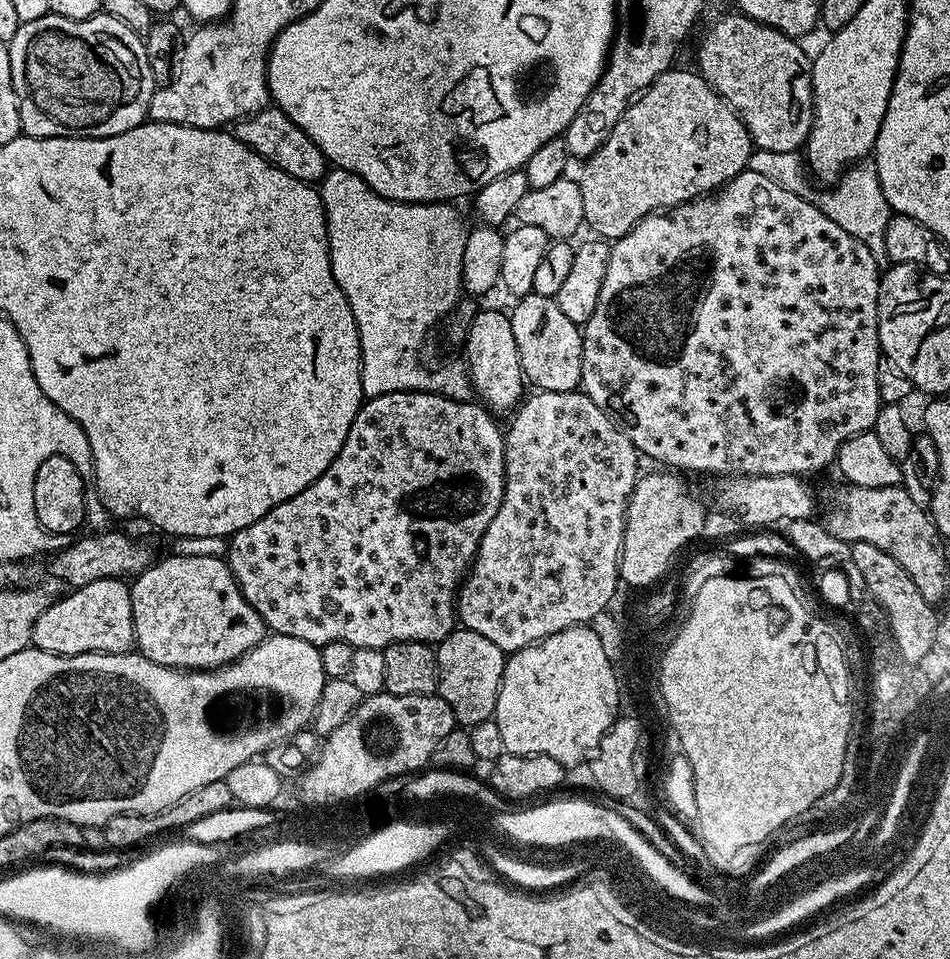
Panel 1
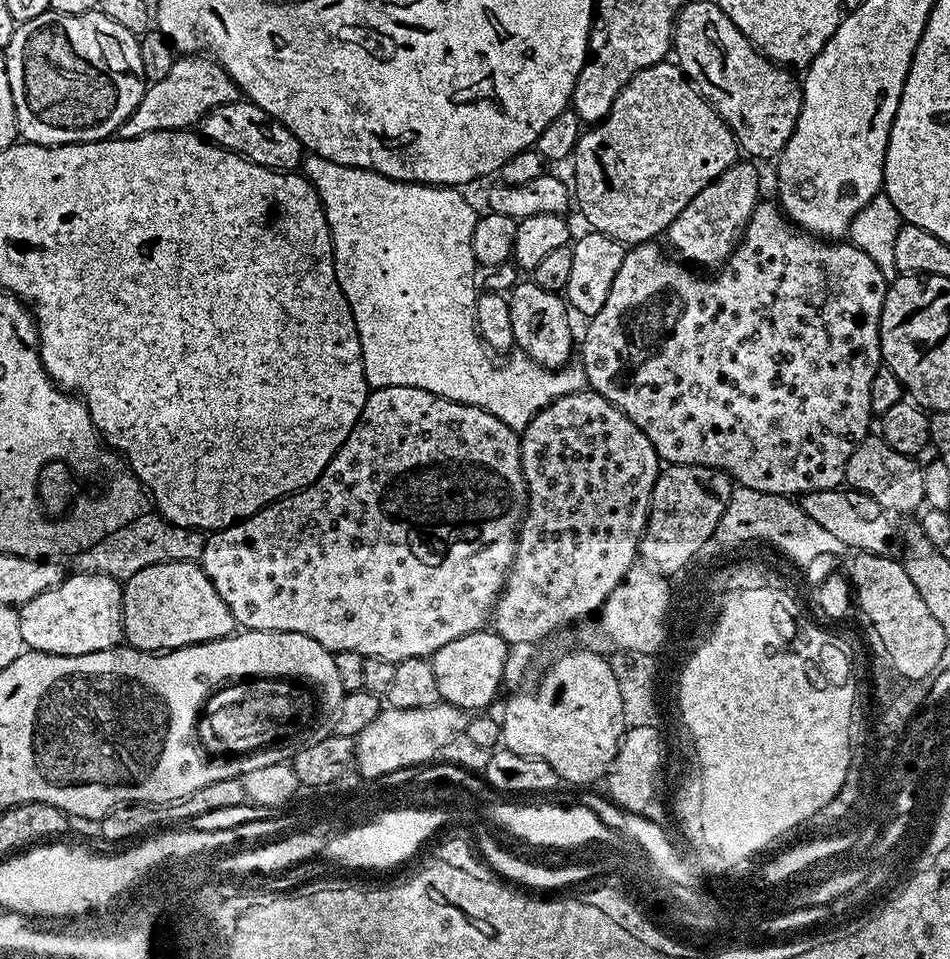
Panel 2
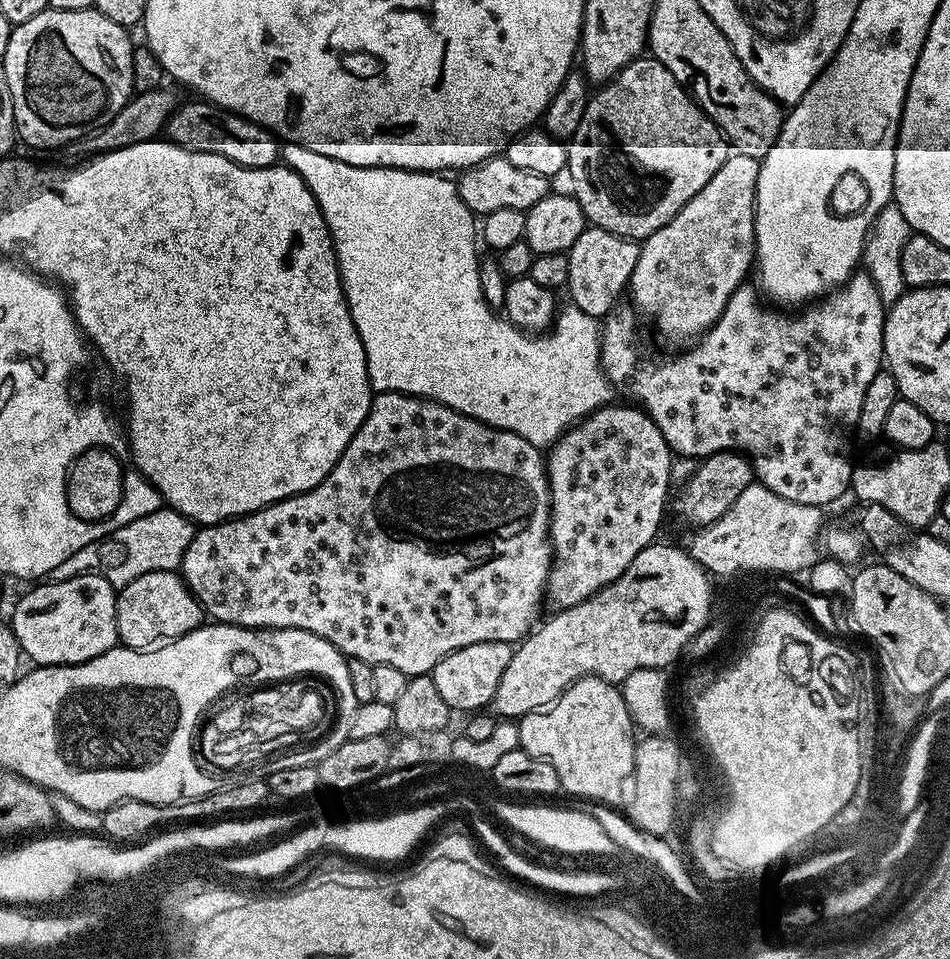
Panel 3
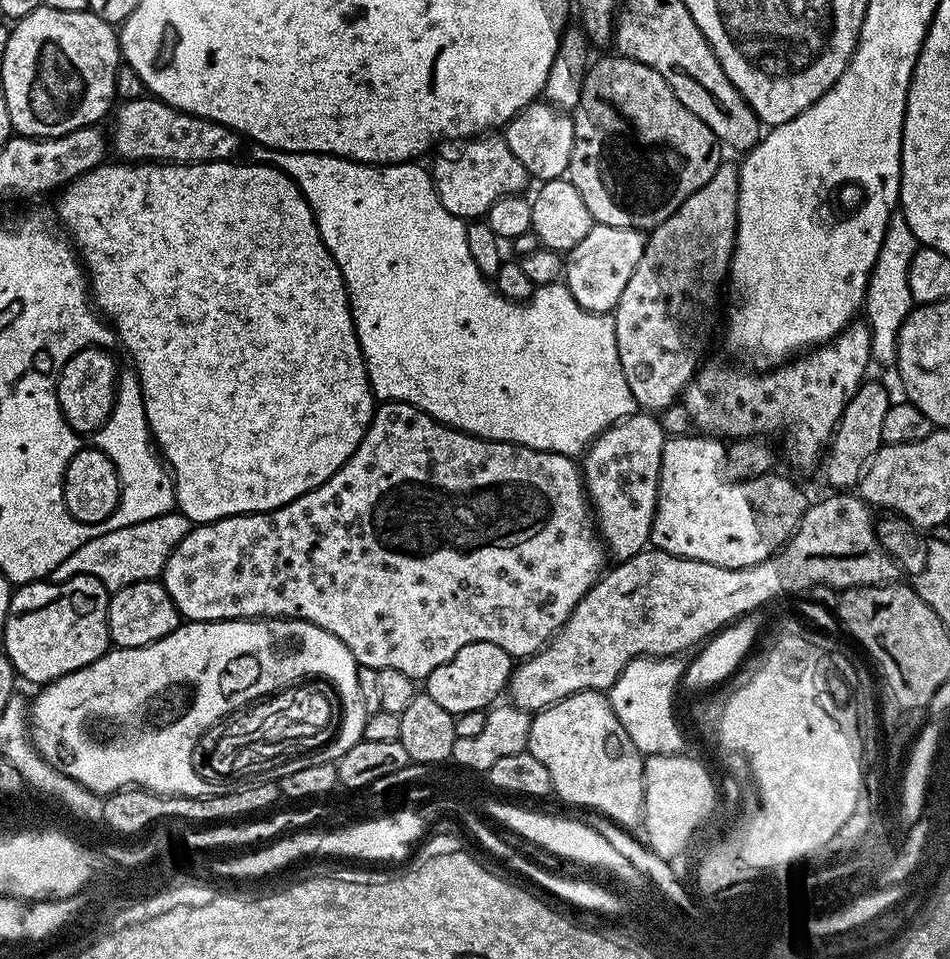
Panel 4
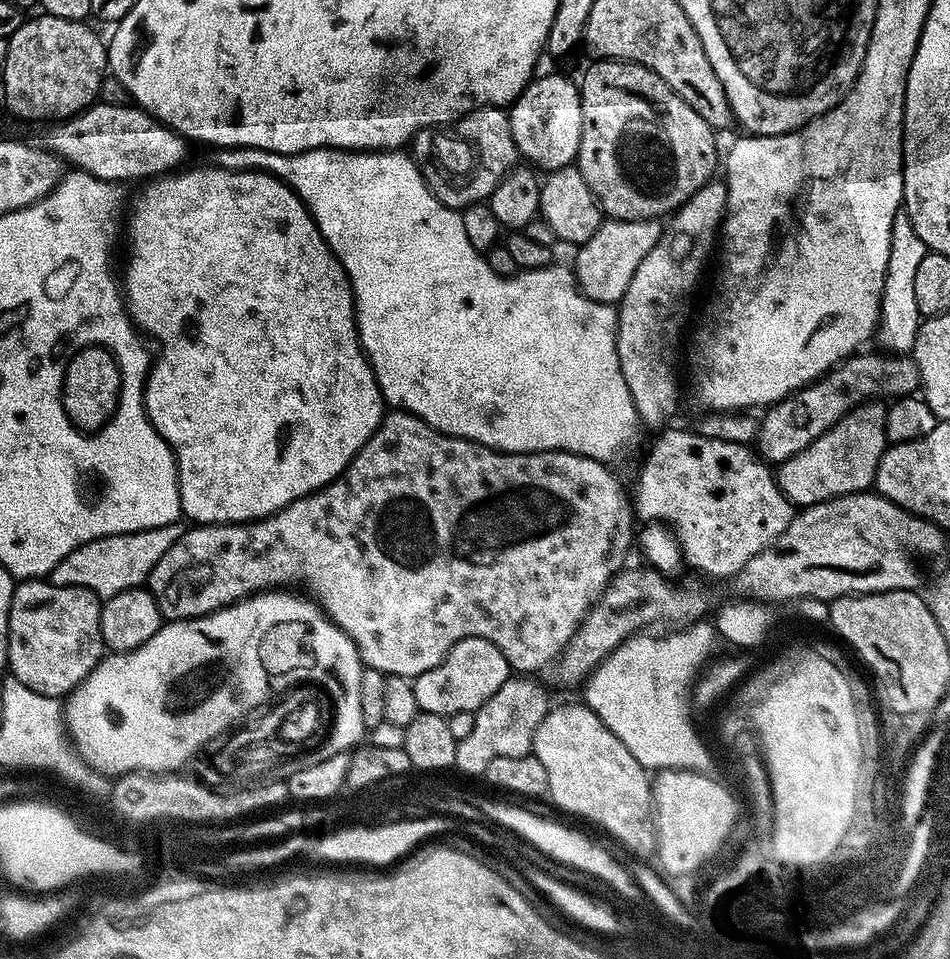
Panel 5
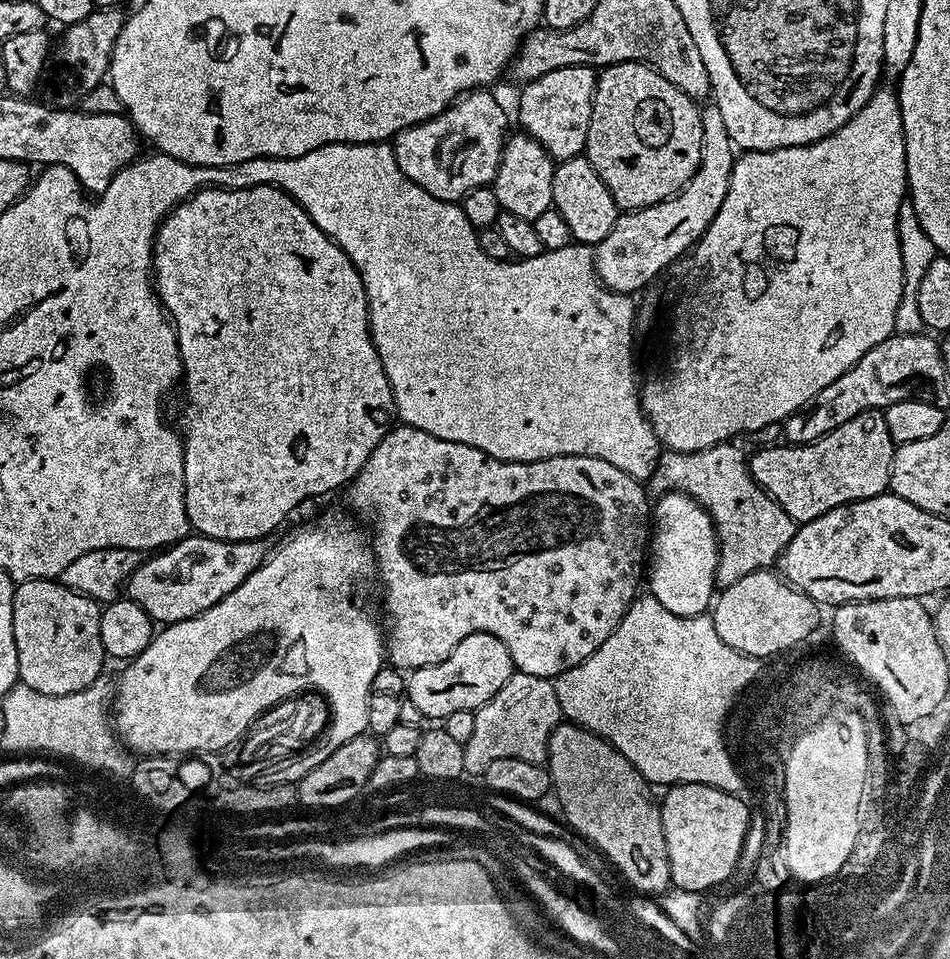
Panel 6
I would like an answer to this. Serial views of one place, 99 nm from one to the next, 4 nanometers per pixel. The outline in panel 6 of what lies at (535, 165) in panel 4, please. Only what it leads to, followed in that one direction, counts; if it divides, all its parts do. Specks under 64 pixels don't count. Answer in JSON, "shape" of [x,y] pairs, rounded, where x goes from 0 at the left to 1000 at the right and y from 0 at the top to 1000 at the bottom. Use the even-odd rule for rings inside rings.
{"shape":[[[622,68],[589,70],[551,89],[545,106],[548,135],[576,155],[584,168],[598,167],[616,157],[628,82]]]}

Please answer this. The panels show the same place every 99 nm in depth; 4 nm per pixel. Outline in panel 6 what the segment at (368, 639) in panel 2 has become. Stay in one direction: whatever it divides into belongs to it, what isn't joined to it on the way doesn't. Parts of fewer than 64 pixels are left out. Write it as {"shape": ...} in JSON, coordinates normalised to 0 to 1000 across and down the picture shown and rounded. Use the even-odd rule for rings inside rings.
{"shape":[[[418,441],[409,446],[402,461],[394,465],[394,473],[385,478],[385,486],[381,486],[381,490],[377,490],[374,498],[364,506],[365,513],[366,526],[376,534],[374,537],[380,543],[388,542],[392,545],[389,566],[396,579],[399,604],[404,604],[404,634],[408,637],[406,688],[415,697],[437,699],[460,692],[476,681],[486,665],[511,659],[534,674],[542,700],[584,707],[608,694],[632,677],[634,669],[648,659],[648,654],[676,613],[680,577],[684,571],[684,517],[675,502],[651,490],[651,486],[642,486],[642,482],[634,478],[588,475],[566,482],[533,482],[499,465],[469,461],[465,457],[457,457],[457,453],[448,453],[448,448]],[[199,557],[188,563],[186,567],[157,579],[146,588],[134,605],[134,625],[145,628],[145,632],[149,632],[149,636],[154,636],[158,645],[168,653],[202,645],[213,640],[218,634],[224,634],[229,628],[234,628],[238,624],[238,619],[242,619],[247,613],[255,611],[255,607],[259,607],[261,600],[274,592],[280,583],[278,569],[280,569],[278,563],[242,565],[241,563],[226,563],[209,557]]]}

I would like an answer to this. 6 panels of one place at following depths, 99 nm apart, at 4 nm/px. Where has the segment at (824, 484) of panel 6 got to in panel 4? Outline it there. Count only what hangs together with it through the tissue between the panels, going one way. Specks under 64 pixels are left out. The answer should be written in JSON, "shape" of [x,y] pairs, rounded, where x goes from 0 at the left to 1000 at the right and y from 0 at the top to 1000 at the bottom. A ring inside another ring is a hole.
{"shape":[[[913,395],[906,400],[904,407],[899,411],[888,424],[888,430],[884,434],[884,439],[877,449],[877,456],[865,486],[871,501],[879,510],[888,511],[891,507],[900,508],[909,494],[914,481],[923,471],[929,462],[928,443],[933,436],[933,430],[939,420],[939,414],[934,405],[926,398]]]}

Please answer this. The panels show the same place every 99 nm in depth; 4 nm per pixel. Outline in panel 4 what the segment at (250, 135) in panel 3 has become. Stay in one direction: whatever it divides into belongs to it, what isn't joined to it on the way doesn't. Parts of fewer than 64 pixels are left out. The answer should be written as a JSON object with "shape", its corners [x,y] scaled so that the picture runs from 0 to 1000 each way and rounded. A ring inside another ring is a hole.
{"shape":[[[163,102],[129,105],[121,114],[121,121],[118,138],[116,133],[116,154],[131,169],[219,171],[222,167],[244,167],[255,149],[253,139],[180,113]]]}

